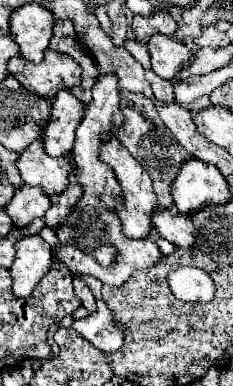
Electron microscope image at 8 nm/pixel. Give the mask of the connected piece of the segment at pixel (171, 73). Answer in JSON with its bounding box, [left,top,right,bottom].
[147,35,195,81]

